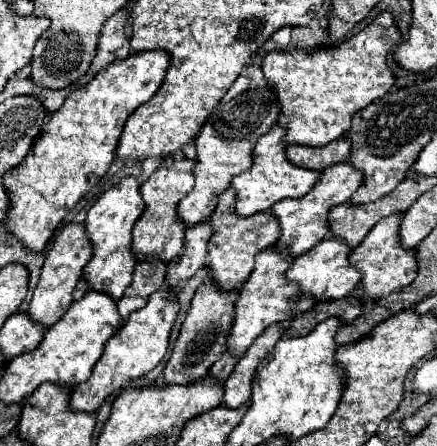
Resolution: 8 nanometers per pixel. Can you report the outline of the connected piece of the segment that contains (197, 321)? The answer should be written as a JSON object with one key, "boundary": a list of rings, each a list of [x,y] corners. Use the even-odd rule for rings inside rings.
{"boundary":[[[204,283],[196,289],[186,319],[182,323],[180,335],[174,343],[172,355],[164,367],[164,385],[192,385],[198,379],[204,379],[208,369],[224,355],[226,335],[230,333],[234,319],[234,299],[238,291],[220,291],[214,283]]]}

